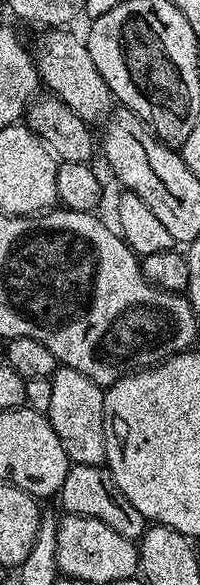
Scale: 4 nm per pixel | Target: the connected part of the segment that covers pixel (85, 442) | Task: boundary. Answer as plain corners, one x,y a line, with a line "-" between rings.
60,366
50,377
52,382
52,406
48,419
56,438
64,446
68,458
75,464
105,465
106,443
104,442
104,392
80,370

